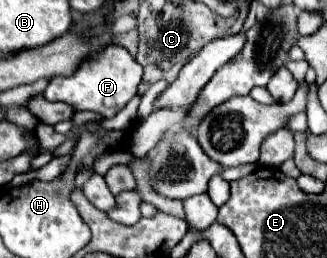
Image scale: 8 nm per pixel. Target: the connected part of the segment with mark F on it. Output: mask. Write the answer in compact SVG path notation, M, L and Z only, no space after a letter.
M108 45L96 53L96 59L86 59L70 77L52 77L46 91L42 93L46 101L64 102L74 105L78 111L90 109L104 117L114 117L138 91L142 81L142 65L120 45Z

